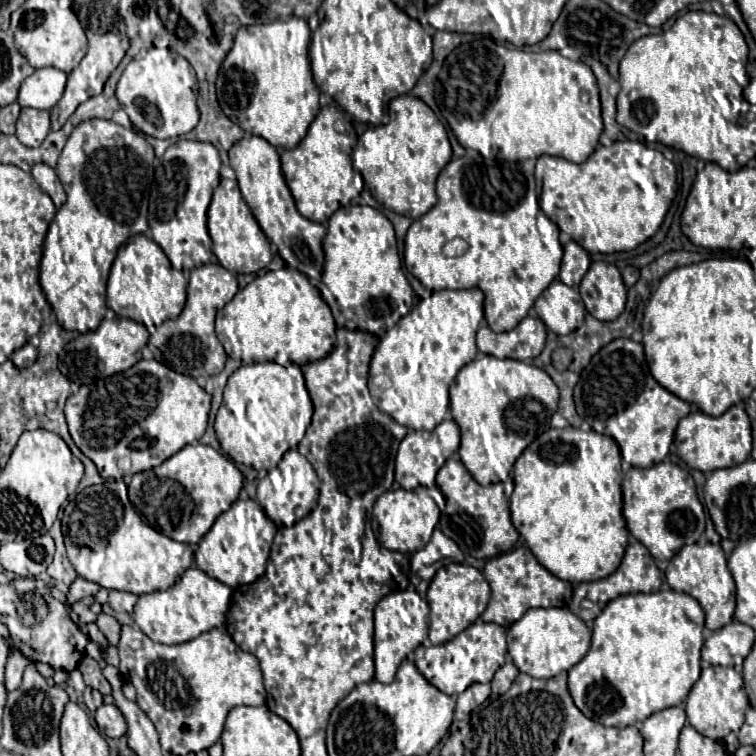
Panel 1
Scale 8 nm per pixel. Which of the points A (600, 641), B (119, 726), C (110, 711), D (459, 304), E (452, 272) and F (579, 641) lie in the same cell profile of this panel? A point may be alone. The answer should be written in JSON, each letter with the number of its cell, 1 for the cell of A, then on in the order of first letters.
{"A":1,"B":2,"C":2,"D":3,"E":4,"F":5}

